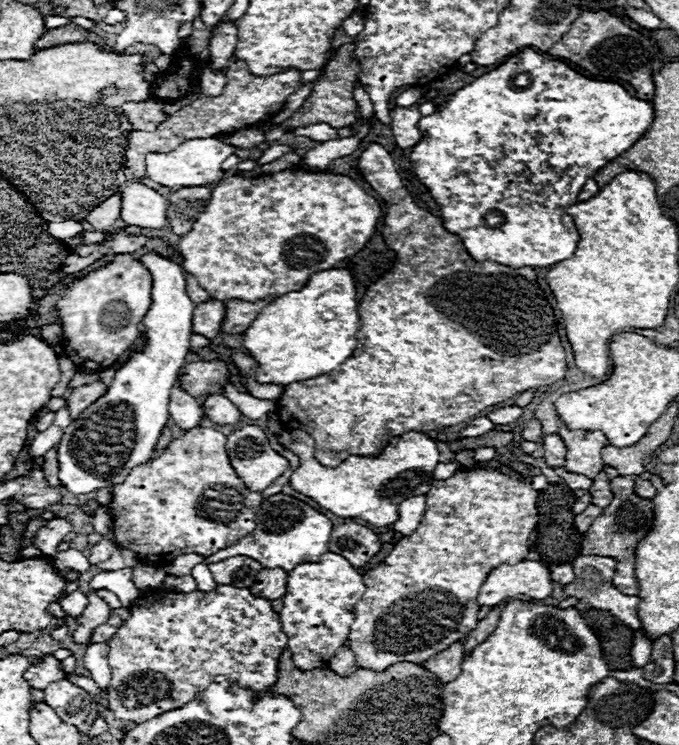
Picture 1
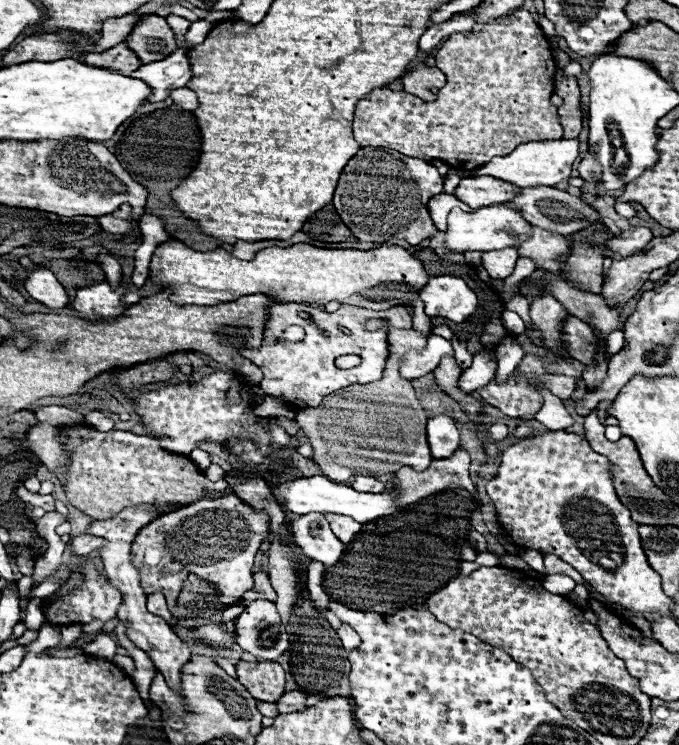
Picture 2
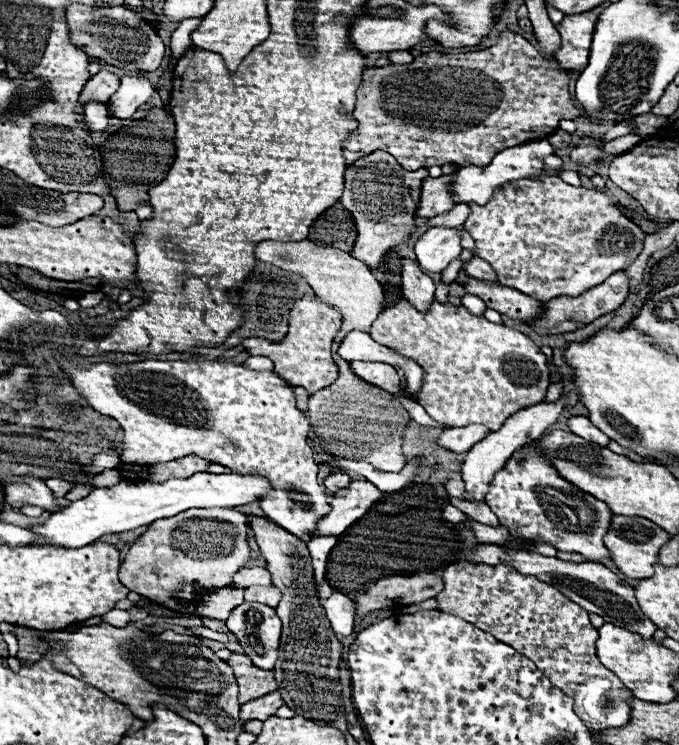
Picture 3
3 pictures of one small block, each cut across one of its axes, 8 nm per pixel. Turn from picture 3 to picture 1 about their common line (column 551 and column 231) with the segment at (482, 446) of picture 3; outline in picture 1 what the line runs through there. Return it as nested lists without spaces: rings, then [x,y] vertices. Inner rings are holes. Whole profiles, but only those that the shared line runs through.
[[[222,394],[208,396],[202,402],[202,408],[204,408],[206,418],[212,420],[214,424],[220,424],[220,426],[236,426],[240,422],[240,418],[242,418],[238,408]]]

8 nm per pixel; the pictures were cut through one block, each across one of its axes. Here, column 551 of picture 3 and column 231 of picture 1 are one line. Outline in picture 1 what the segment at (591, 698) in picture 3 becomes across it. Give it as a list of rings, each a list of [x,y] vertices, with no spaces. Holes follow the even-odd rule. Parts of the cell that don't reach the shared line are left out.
[[[220,584],[210,592],[172,592],[150,590],[134,600],[130,618],[108,640],[112,680],[108,686],[108,708],[120,720],[144,722],[170,708],[180,708],[192,696],[214,680],[214,676],[228,676],[232,682],[246,688],[270,688],[276,682],[278,658],[288,644],[282,632],[280,616],[272,610],[270,600],[258,598],[250,588],[236,588]]]

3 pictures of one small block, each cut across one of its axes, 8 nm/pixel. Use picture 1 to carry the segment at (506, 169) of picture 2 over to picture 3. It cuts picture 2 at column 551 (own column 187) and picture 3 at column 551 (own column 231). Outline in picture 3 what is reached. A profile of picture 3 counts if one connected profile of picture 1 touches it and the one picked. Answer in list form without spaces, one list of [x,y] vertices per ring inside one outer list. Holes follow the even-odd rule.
[[[532,140],[520,146],[512,146],[502,150],[500,154],[496,154],[492,158],[492,162],[488,166],[466,166],[460,168],[456,172],[456,180],[452,184],[452,194],[454,200],[460,202],[476,202],[476,204],[486,204],[494,192],[498,188],[502,188],[504,184],[516,182],[516,180],[524,180],[524,178],[538,178],[544,174],[544,158],[552,156],[554,148],[550,146],[548,140]]]

